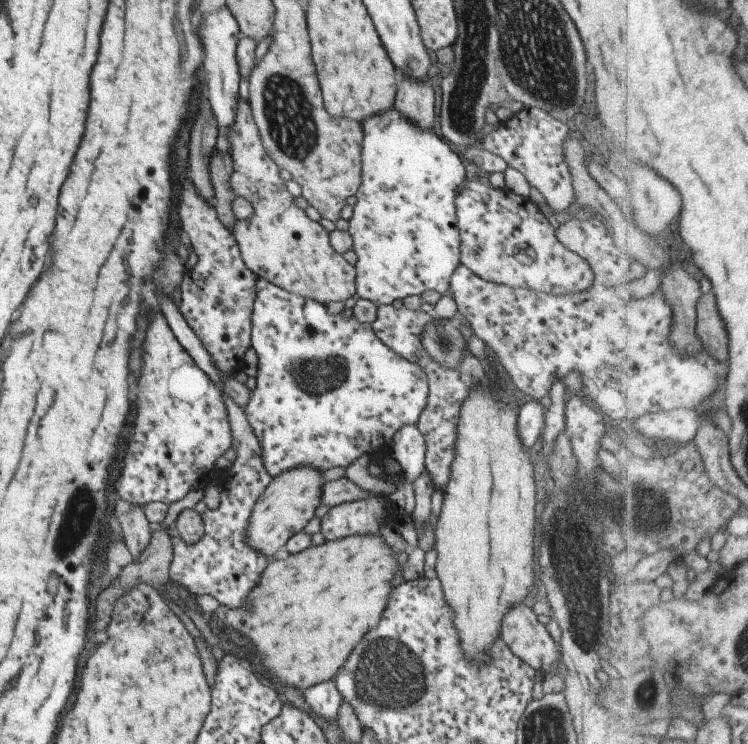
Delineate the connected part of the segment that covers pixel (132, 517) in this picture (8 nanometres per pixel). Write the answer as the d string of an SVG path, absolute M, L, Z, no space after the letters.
M118 500L118 520L124 535L124 544L128 547L134 563L140 561L140 557L150 544L152 526L146 519L143 508Z

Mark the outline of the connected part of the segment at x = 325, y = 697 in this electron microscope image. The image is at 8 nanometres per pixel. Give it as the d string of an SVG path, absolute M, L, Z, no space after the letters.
M334 679L310 686L301 695L304 696L308 708L312 710L312 714L318 720L328 720L328 722L337 720L343 702L342 696L334 684Z

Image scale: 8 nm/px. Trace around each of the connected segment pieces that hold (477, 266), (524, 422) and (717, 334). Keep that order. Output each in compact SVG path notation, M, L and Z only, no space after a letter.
M482 182L464 183L456 194L456 224L460 236L460 265L474 272L476 276L498 285L514 289L528 288L532 291L556 295L580 294L595 284L595 273L590 264L578 254L571 252L559 242L548 218L531 202L514 194L508 188L492 188Z
M530 400L519 409L516 422L518 422L518 432L526 450L532 448L540 438L540 434L543 434L546 407L546 401Z
M703 294L698 304L699 336L703 339L705 347L720 361L728 363L731 359L730 340L726 322L720 316L718 298L716 294Z

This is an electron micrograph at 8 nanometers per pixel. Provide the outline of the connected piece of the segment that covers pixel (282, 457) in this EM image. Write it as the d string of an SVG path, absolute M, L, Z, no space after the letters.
M257 278L256 280L256 300L253 303L250 340L251 346L258 355L258 374L256 387L254 390L250 390L250 400L243 407L243 411L260 448L262 448L262 464L272 478L276 478L284 472L290 472L292 468L300 468L300 466L312 466L316 470L323 471L336 467L348 468L352 462L364 454L370 454L373 460L380 461L385 456L390 455L394 434L403 426L417 426L420 414L426 407L429 394L426 372L419 365L404 358L404 356L400 356L400 354L396 354L390 346L384 344L372 330L371 324L360 324L354 316L346 318L341 313L330 314L324 304L320 304L312 298L302 298L298 294L287 292L264 278Z

